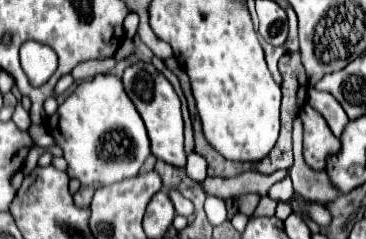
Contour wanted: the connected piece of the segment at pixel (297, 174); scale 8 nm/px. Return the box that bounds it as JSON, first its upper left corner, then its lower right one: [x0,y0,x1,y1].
[290,116,342,204]

